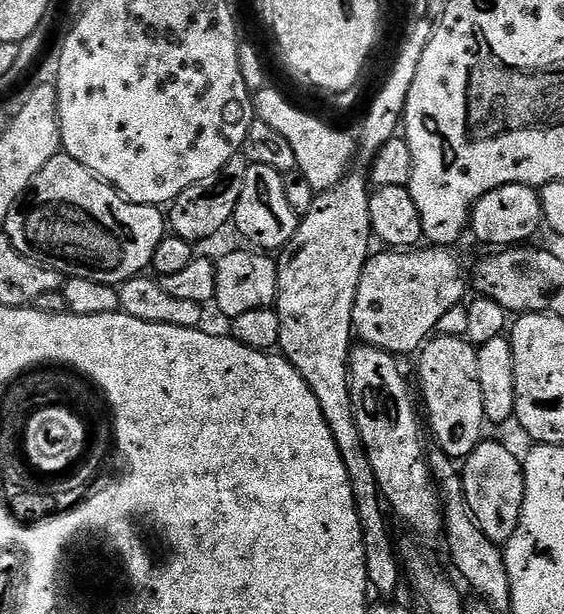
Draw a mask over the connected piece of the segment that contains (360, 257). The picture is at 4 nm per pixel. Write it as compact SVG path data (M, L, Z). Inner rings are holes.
M346 173L336 186L318 193L315 204L311 204L311 212L307 212L298 221L295 236L280 251L277 263L277 300L275 309L279 316L280 353L303 376L303 380L315 392L315 400L319 400L319 408L323 412L323 420L331 428L331 436L335 436L335 448L339 448L339 456L343 456L343 464L347 468L347 476L351 480L351 492L355 496L355 504L361 521L363 532L363 552L367 564L369 585L381 594L393 594L403 582L403 566L399 561L399 550L393 547L393 534L389 531L389 522L385 519L381 489L375 480L375 472L371 468L371 460L367 460L367 452L363 448L363 440L359 436L359 424L355 424L355 408L351 404L349 391L349 351L355 342L353 328L353 309L355 296L359 292L359 280L363 276L366 260L371 256L369 241L375 235L371 228L371 193L370 183L361 174Z

